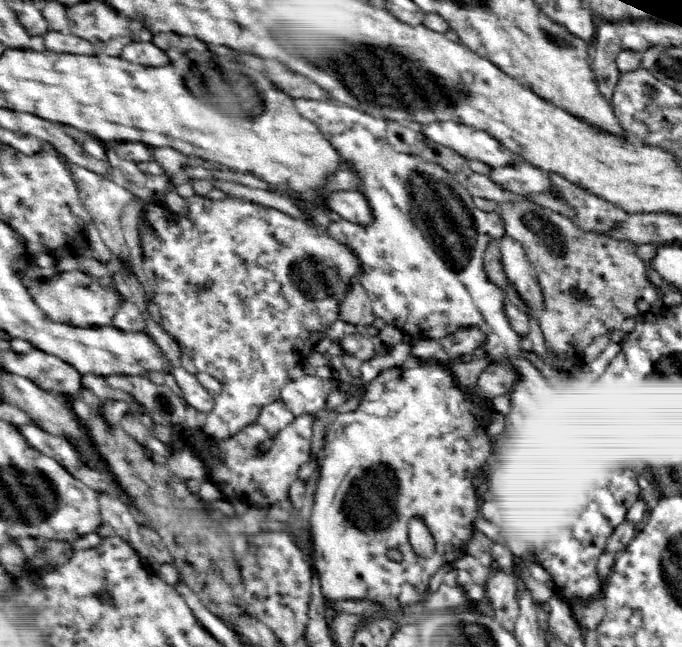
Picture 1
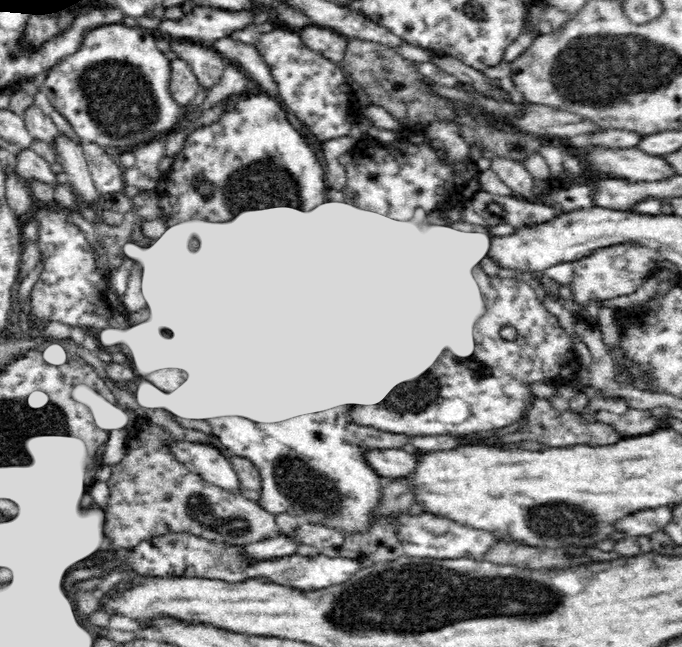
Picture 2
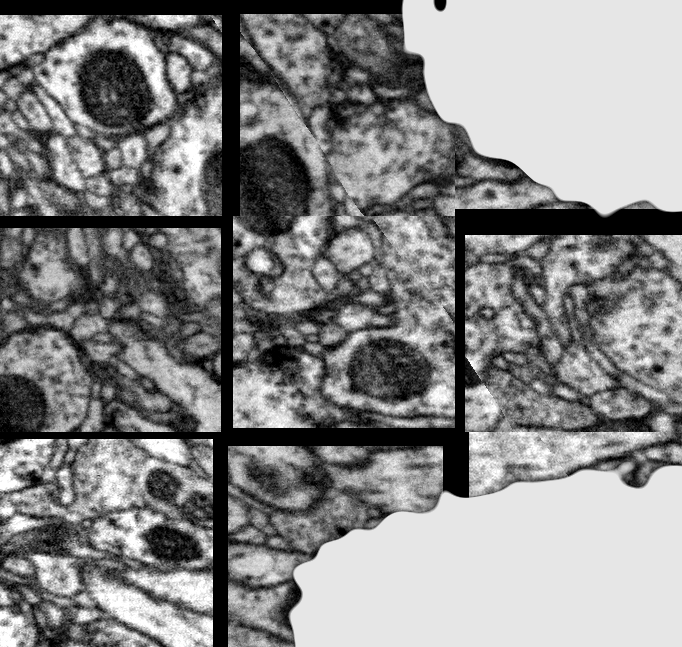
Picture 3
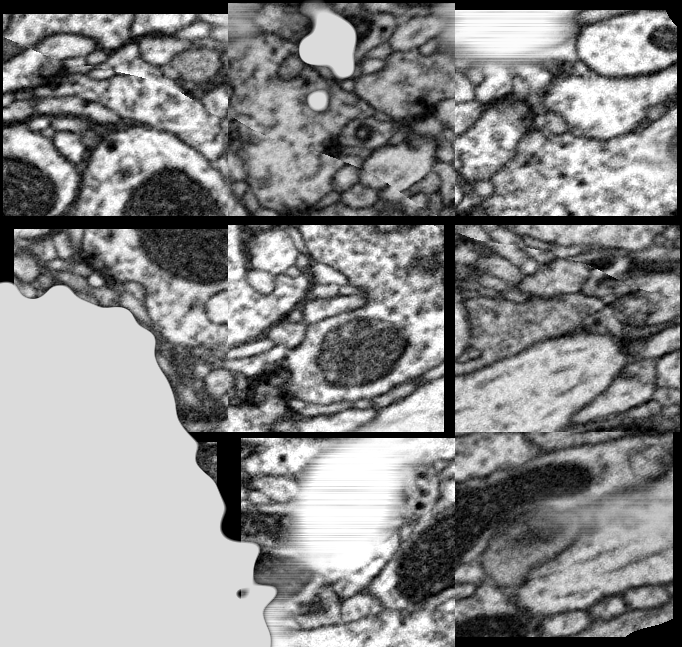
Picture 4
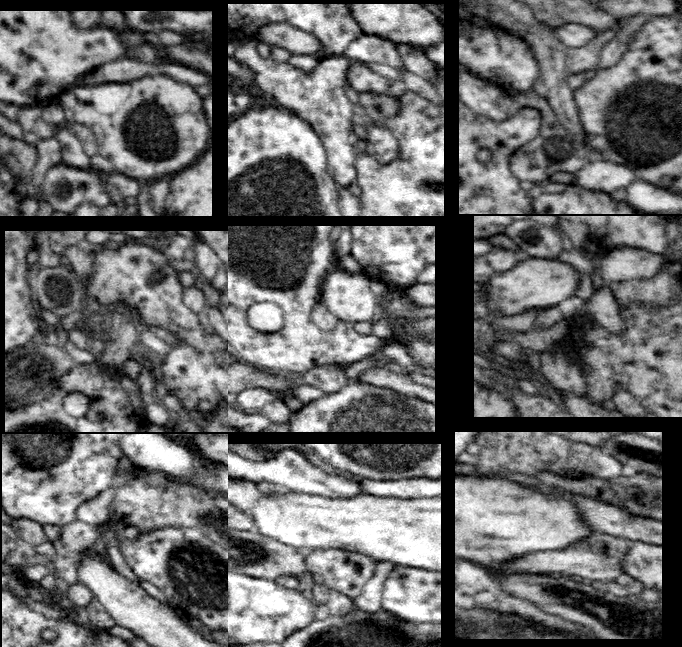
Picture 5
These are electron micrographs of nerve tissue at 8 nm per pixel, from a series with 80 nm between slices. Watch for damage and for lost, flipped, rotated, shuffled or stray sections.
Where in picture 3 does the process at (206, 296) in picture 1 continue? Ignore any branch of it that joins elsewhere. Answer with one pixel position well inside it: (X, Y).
(445, 356)

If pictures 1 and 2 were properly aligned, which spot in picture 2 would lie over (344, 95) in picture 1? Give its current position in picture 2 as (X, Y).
(456, 565)

